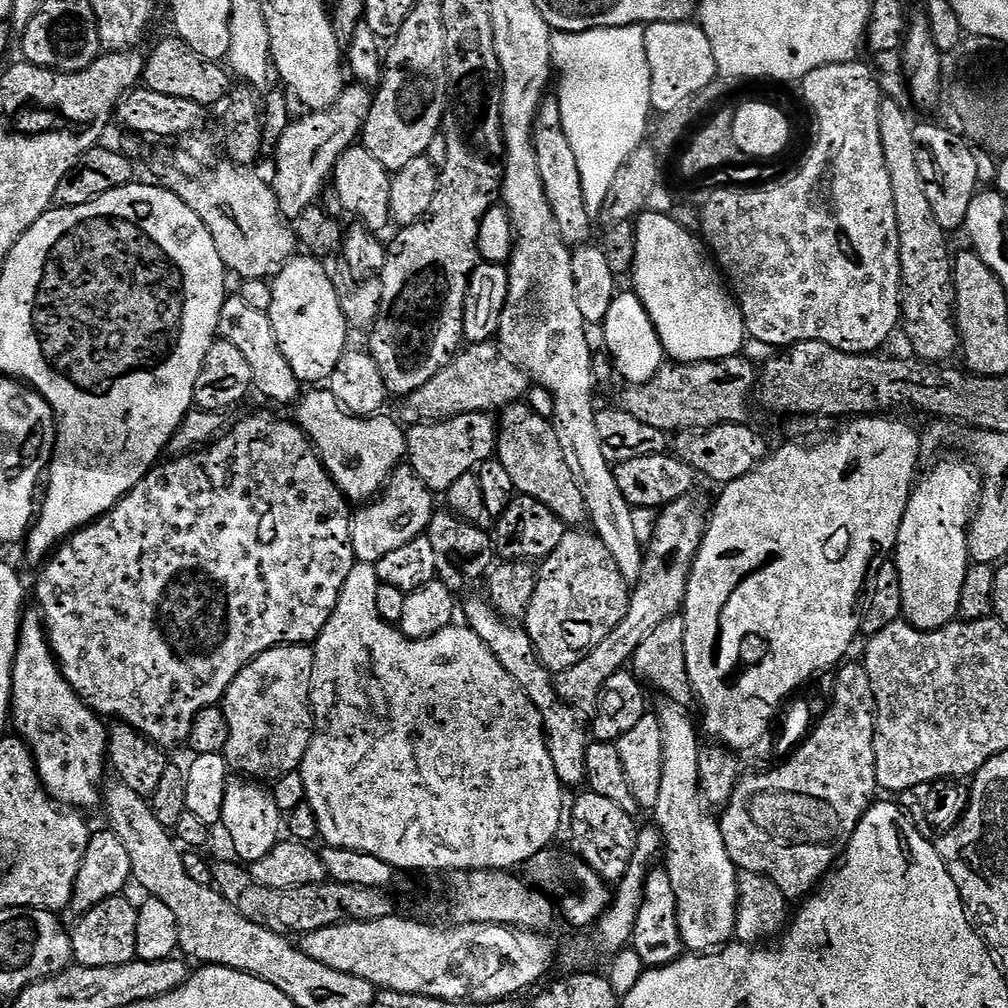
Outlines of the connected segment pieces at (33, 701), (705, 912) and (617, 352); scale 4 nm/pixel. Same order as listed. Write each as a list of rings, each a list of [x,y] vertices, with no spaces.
[[[36,610],[25,611],[24,615],[20,618],[20,637],[16,643],[16,657],[12,663],[12,711],[10,713],[10,720],[14,725],[15,735],[28,743],[28,748],[32,751],[32,757],[36,760],[36,772],[40,775],[40,780],[44,783],[45,790],[47,790],[49,796],[57,804],[77,810],[89,810],[88,808],[96,807],[99,809],[101,807],[102,789],[106,784],[106,779],[104,780],[104,768],[106,772],[106,765],[110,760],[108,757],[108,730],[105,721],[72,689],[70,682],[66,682],[66,678],[60,672],[60,664],[56,661],[56,655],[52,652],[52,647],[48,645],[48,634],[44,631],[44,617]]]
[[[663,698],[657,701],[654,715],[662,730],[664,761],[654,824],[660,830],[666,860],[668,856],[666,867],[678,902],[678,930],[684,947],[692,954],[707,954],[725,947],[735,937],[738,869],[726,850],[720,821],[712,817],[713,809],[700,788],[702,745],[697,721],[692,721],[685,705]]]
[[[627,290],[617,291],[616,296],[610,304],[609,313],[606,314],[602,323],[604,330],[604,344],[607,355],[610,357],[615,371],[622,379],[628,380],[629,385],[645,384],[658,374],[658,370],[663,368],[666,363],[664,347],[654,330],[654,322],[642,306],[642,302],[637,298],[635,291]]]

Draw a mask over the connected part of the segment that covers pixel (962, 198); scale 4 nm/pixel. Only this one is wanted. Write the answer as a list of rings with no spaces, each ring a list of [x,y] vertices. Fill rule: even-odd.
[[[917,123],[914,127],[918,170],[922,170],[922,182],[926,182],[926,198],[930,198],[930,206],[934,210],[934,218],[938,218],[938,226],[942,226],[942,230],[949,234],[955,234],[956,231],[959,233],[963,229],[966,213],[970,211],[970,202],[974,202],[981,187],[980,164],[976,161],[975,152],[977,149],[957,132],[951,132],[940,124]]]

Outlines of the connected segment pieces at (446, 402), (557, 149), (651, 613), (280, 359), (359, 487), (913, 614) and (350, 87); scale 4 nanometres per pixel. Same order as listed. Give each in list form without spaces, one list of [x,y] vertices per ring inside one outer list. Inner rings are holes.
[[[495,343],[468,344],[456,353],[442,371],[434,374],[434,378],[430,378],[426,386],[418,386],[418,390],[403,397],[403,423],[411,426],[433,420],[449,420],[452,416],[464,416],[468,412],[492,414],[510,404],[523,401],[528,395],[529,387],[529,376],[514,370],[512,361]]]
[[[545,98],[540,104],[540,113],[536,116],[534,148],[538,154],[542,182],[546,186],[546,198],[550,202],[550,210],[554,210],[554,222],[558,222],[562,238],[570,246],[587,245],[593,239],[594,218],[582,195],[582,173],[578,171],[578,161],[574,149],[570,147],[570,138],[566,138],[566,130],[562,127],[559,99]]]
[[[692,494],[683,496],[659,509],[652,540],[646,544],[640,581],[630,594],[626,618],[622,618],[622,622],[618,622],[618,626],[614,626],[614,630],[610,630],[610,634],[606,634],[606,638],[602,638],[602,642],[598,642],[598,646],[594,646],[588,656],[574,662],[574,666],[555,673],[556,692],[577,712],[595,713],[596,699],[598,694],[602,694],[602,686],[606,686],[606,681],[614,678],[614,674],[629,667],[633,654],[648,637],[650,630],[662,626],[666,618],[681,615],[688,589],[688,576],[692,573],[692,563],[696,561],[710,519],[706,508],[704,512],[703,502],[694,497]]]
[[[239,294],[227,297],[218,318],[220,327],[219,339],[231,342],[250,366],[253,389],[261,392],[268,400],[276,404],[295,405],[302,396],[302,385],[298,374],[294,374],[290,362],[282,355],[282,346],[278,346],[278,334],[274,334],[274,326],[267,312],[257,310],[245,302]]]
[[[331,390],[309,392],[312,393],[309,396],[307,393],[295,405],[295,423],[308,435],[320,454],[320,460],[332,475],[332,481],[349,501],[367,502],[373,499],[387,484],[392,471],[405,459],[408,450],[405,429],[399,423],[396,425],[388,414],[361,418],[345,412]]]
[[[944,460],[923,480],[908,499],[894,559],[902,578],[903,619],[923,632],[932,632],[960,615],[958,598],[970,563],[968,526],[980,503],[982,477],[964,460]]]
[[[359,82],[349,83],[329,108],[309,111],[301,120],[293,119],[281,134],[274,149],[276,177],[271,177],[270,183],[285,220],[295,221],[304,208],[321,199],[320,191],[327,180],[329,183],[333,179],[338,158],[361,139],[366,118],[370,118],[373,95],[371,87]]]

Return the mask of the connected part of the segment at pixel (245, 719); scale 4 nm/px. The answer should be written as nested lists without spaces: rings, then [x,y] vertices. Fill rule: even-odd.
[[[286,644],[271,648],[254,657],[238,674],[238,678],[230,682],[222,701],[226,722],[230,726],[230,738],[222,755],[228,759],[228,767],[233,773],[255,778],[260,782],[275,782],[288,772],[299,769],[314,731],[311,701],[314,666],[312,654],[313,649],[302,644]]]

